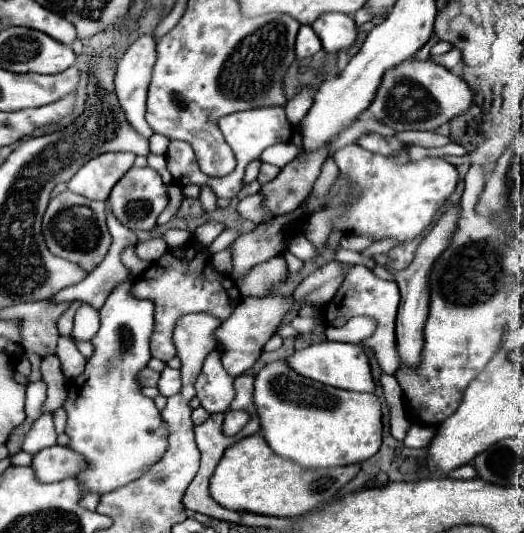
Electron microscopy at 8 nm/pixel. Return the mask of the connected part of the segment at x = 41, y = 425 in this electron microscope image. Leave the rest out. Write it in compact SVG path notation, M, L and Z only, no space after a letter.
M52 412L42 414L30 432L30 438L25 437L22 450L31 454L36 454L41 449L53 446L57 443L57 433L54 432L54 422L52 422Z

